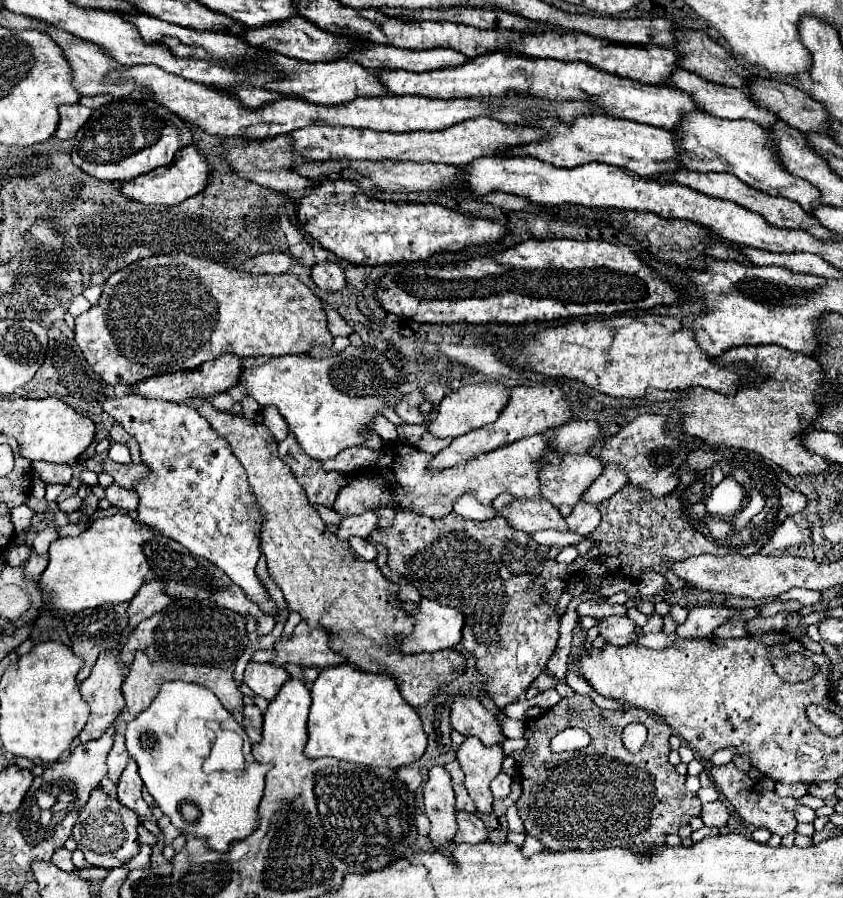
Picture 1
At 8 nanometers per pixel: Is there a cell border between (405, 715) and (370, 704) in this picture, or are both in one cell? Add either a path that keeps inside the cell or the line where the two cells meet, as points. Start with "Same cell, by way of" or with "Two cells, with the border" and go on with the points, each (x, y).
Same cell, by way of (375, 709)

